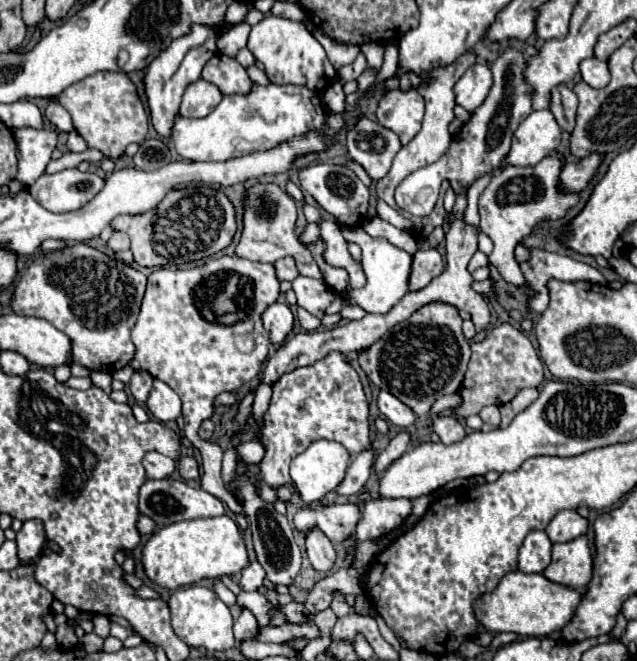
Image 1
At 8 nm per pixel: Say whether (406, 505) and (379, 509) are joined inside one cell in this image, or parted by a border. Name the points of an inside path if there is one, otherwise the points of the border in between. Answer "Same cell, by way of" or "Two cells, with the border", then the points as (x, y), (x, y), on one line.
Same cell, by way of (392, 507)

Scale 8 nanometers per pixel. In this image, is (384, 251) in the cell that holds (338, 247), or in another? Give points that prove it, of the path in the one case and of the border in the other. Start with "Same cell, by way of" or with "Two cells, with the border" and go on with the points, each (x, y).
Two cells, with the border (342, 228), (343, 235), (346, 237), (346, 240), (349, 243)

